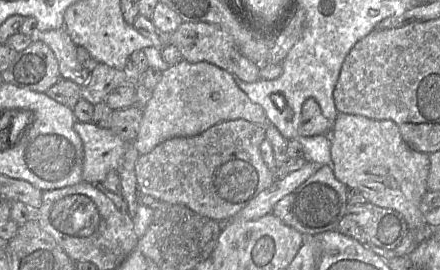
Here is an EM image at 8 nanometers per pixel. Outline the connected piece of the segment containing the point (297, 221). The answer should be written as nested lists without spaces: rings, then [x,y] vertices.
[[[323,165],[293,192],[279,200],[272,214],[304,236],[333,231],[345,215],[346,191],[347,186],[336,179],[332,167]]]

